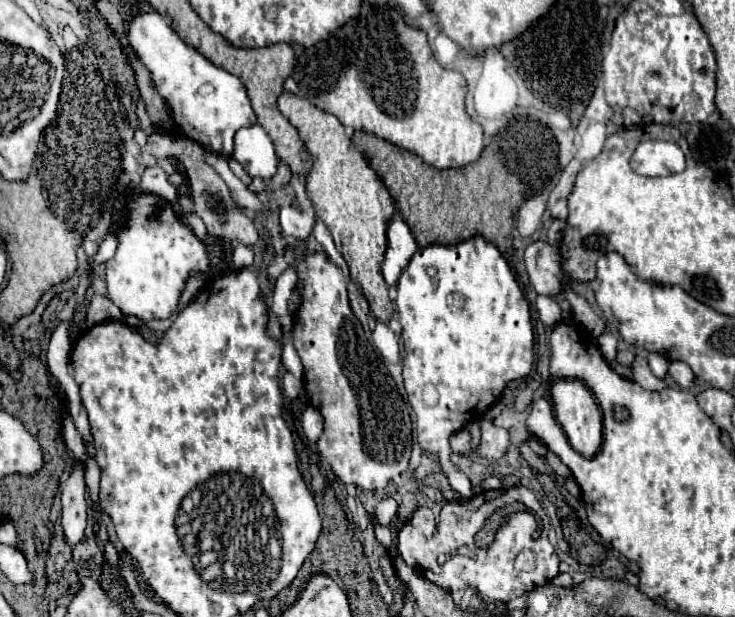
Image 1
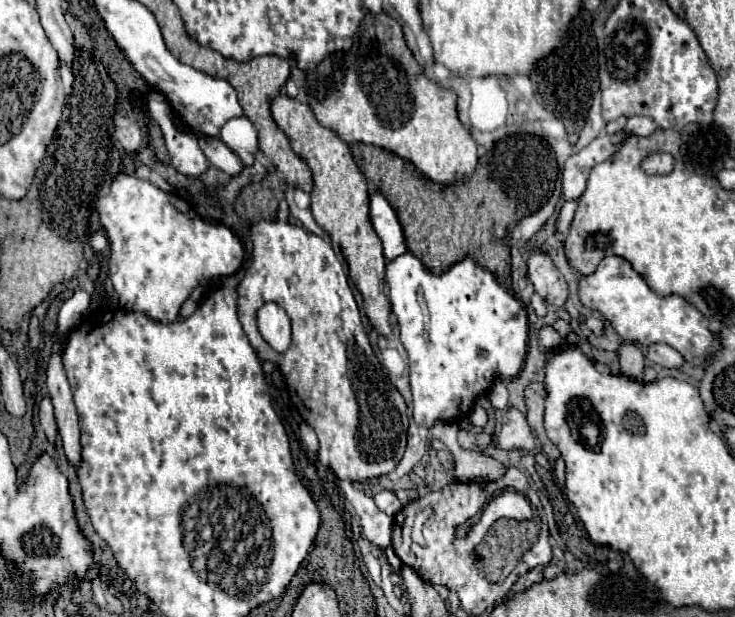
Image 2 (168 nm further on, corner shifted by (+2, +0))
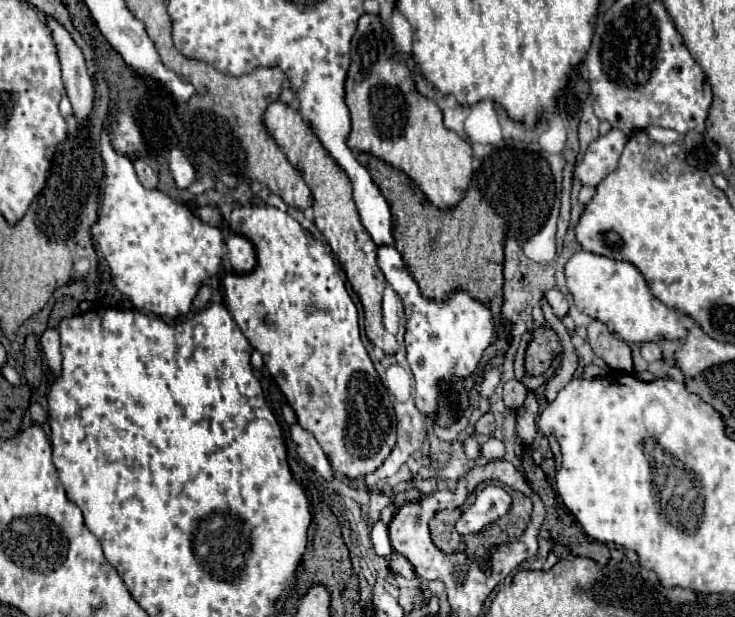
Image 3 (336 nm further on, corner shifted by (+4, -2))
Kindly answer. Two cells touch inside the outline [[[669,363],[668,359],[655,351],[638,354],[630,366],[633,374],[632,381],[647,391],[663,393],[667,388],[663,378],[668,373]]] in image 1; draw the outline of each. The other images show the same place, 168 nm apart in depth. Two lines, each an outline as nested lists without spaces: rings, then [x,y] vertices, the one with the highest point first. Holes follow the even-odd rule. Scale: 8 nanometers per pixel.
[[[655,351],[645,353],[645,356],[648,359],[650,371],[657,377],[665,378],[669,370],[670,361],[665,359],[663,355],[657,354]]]
[[[638,354],[630,366],[632,370],[632,381],[638,383],[647,391],[663,393],[667,388],[667,383],[662,377],[657,377],[650,371],[648,359],[645,354]]]

